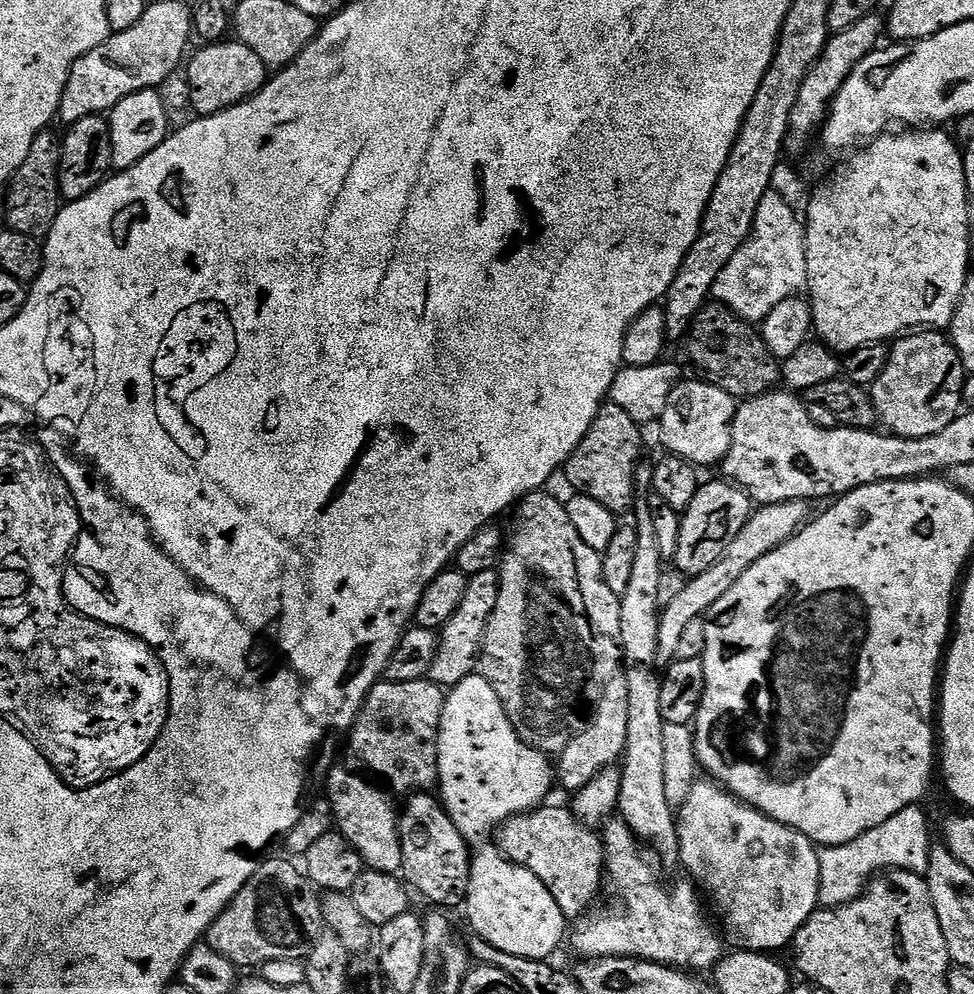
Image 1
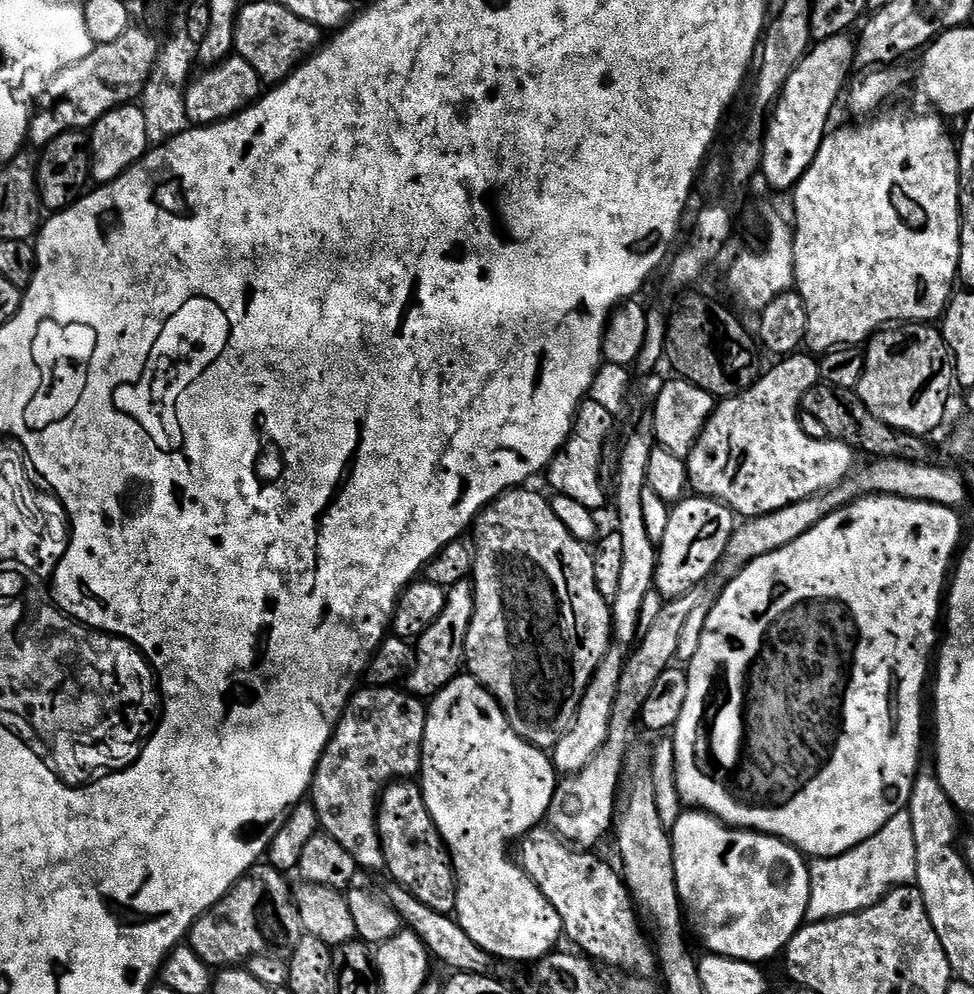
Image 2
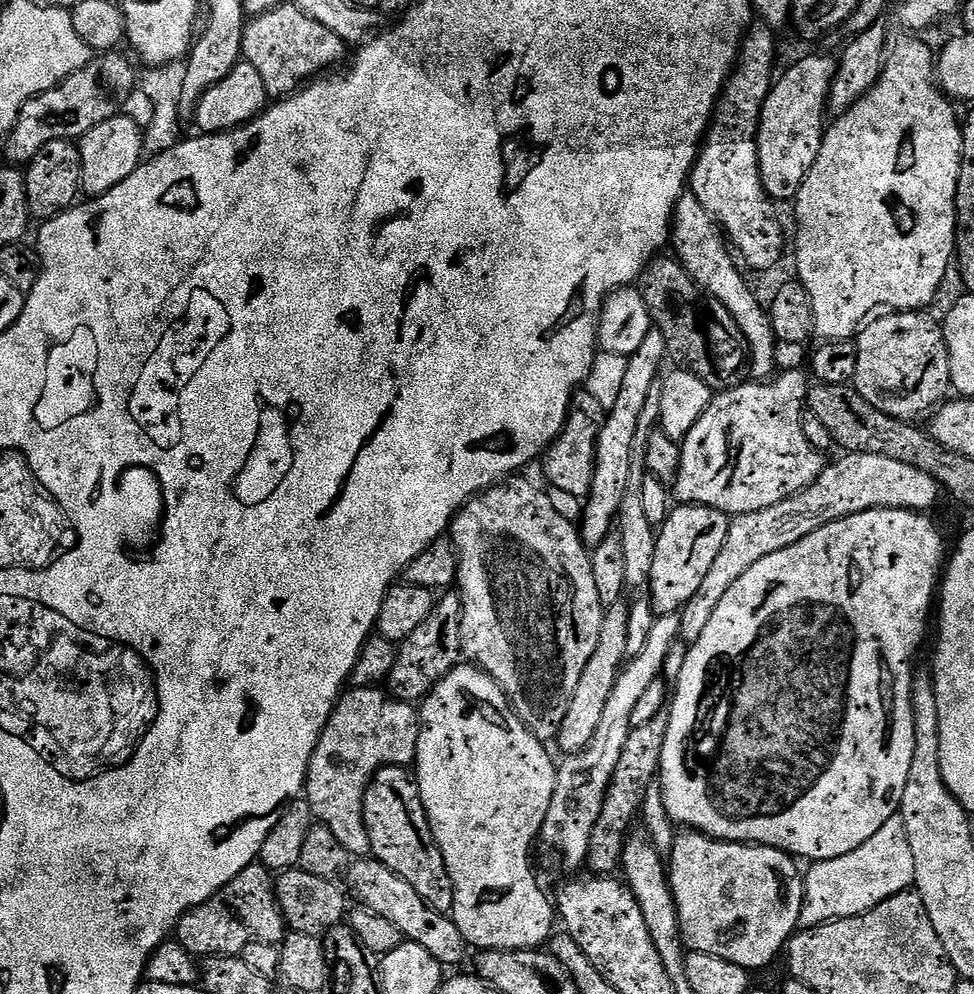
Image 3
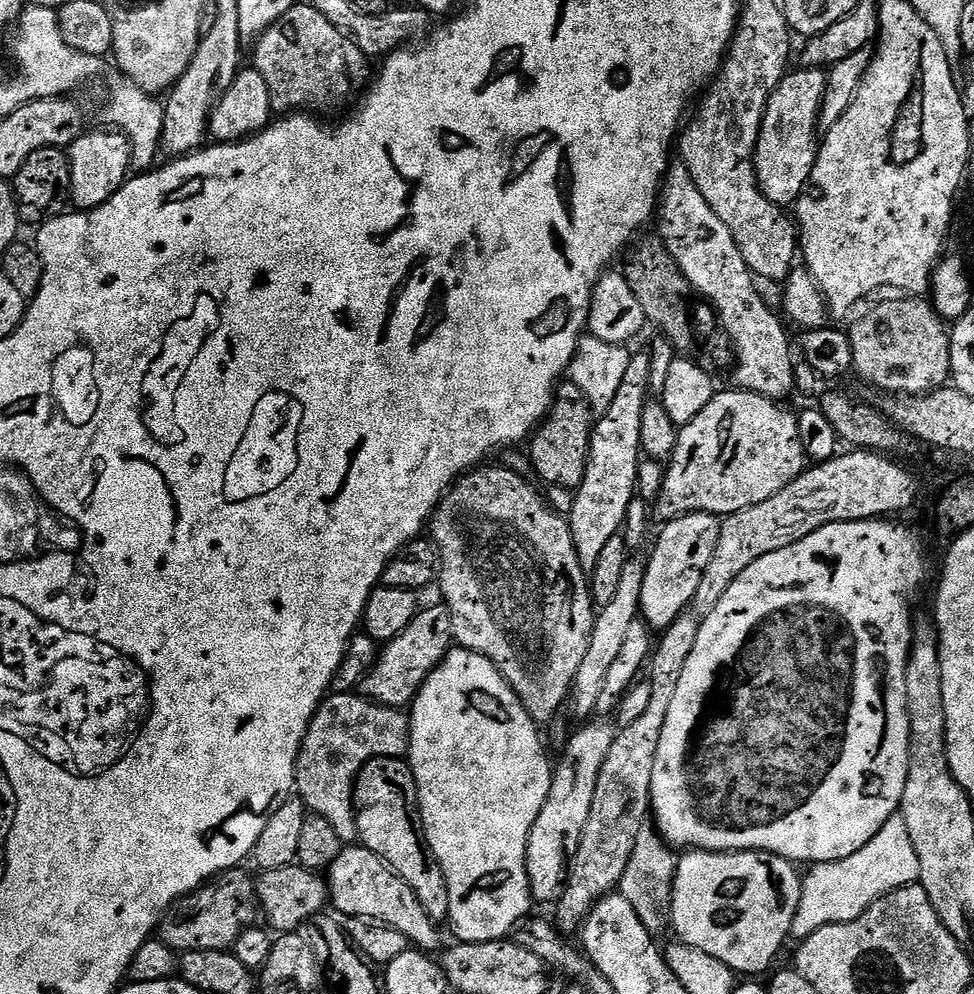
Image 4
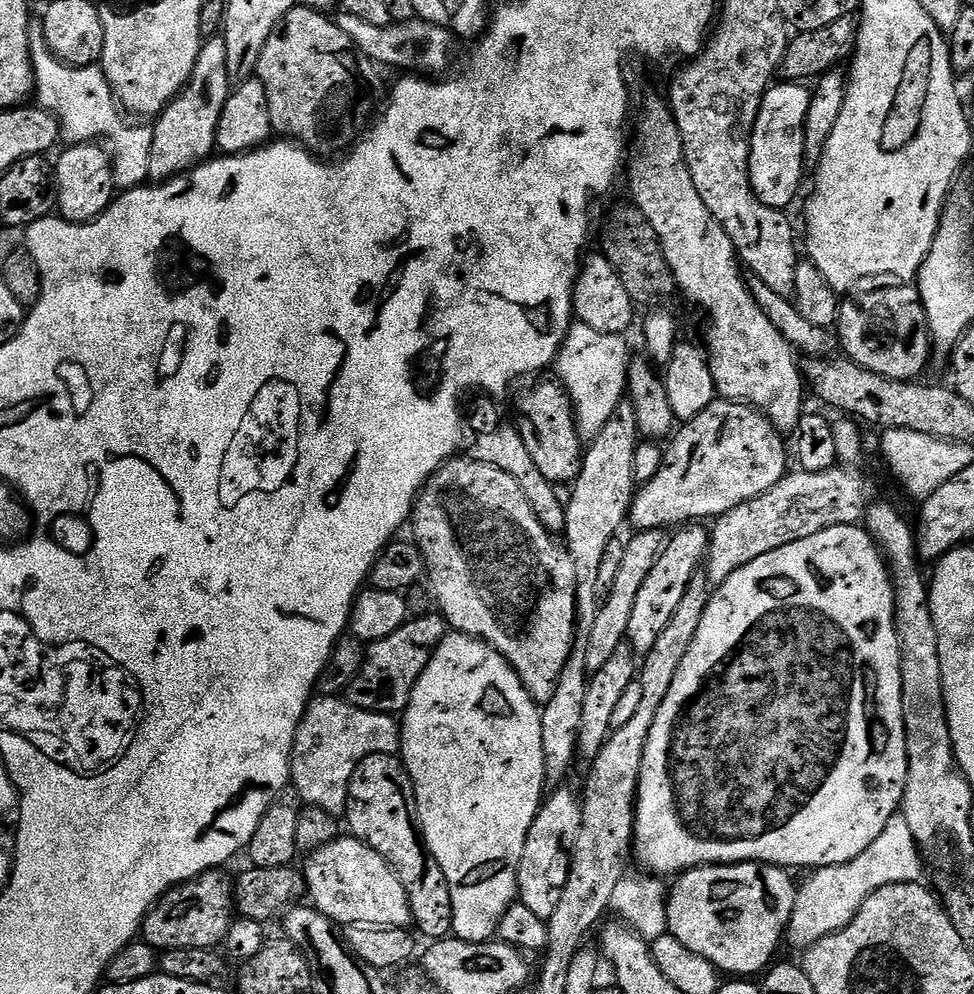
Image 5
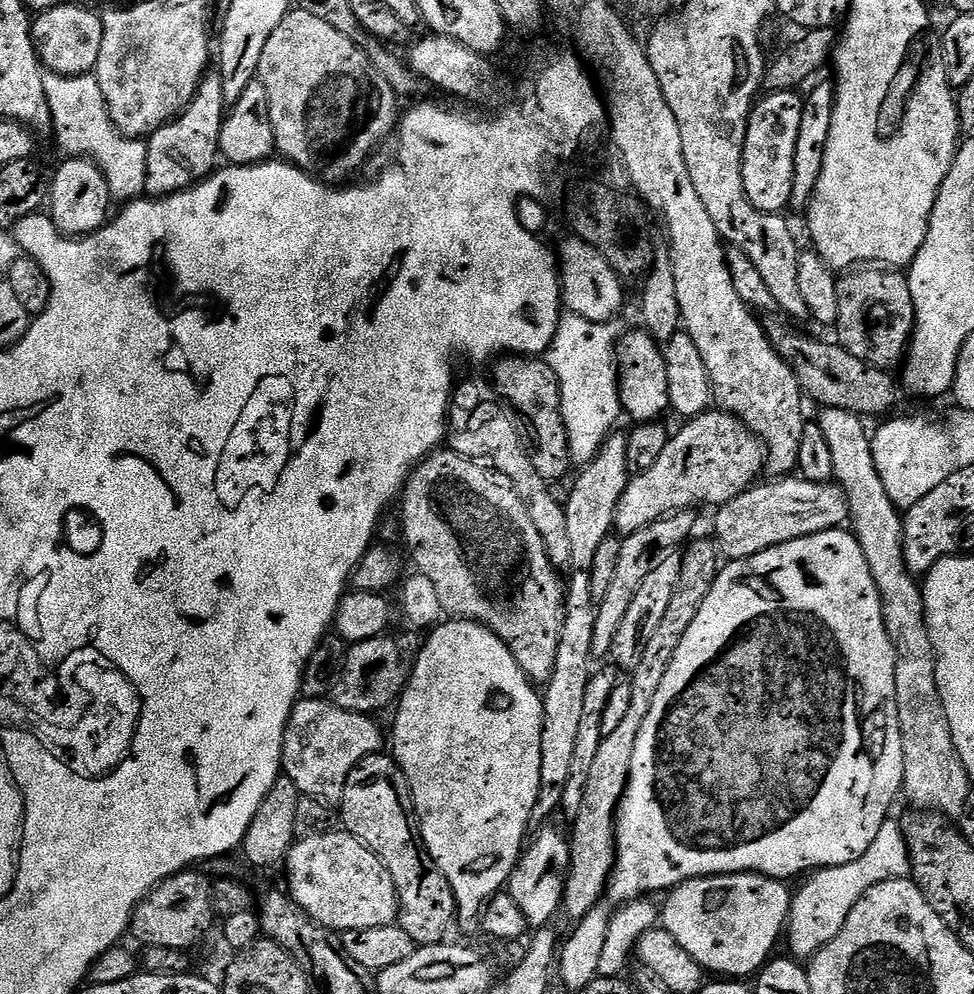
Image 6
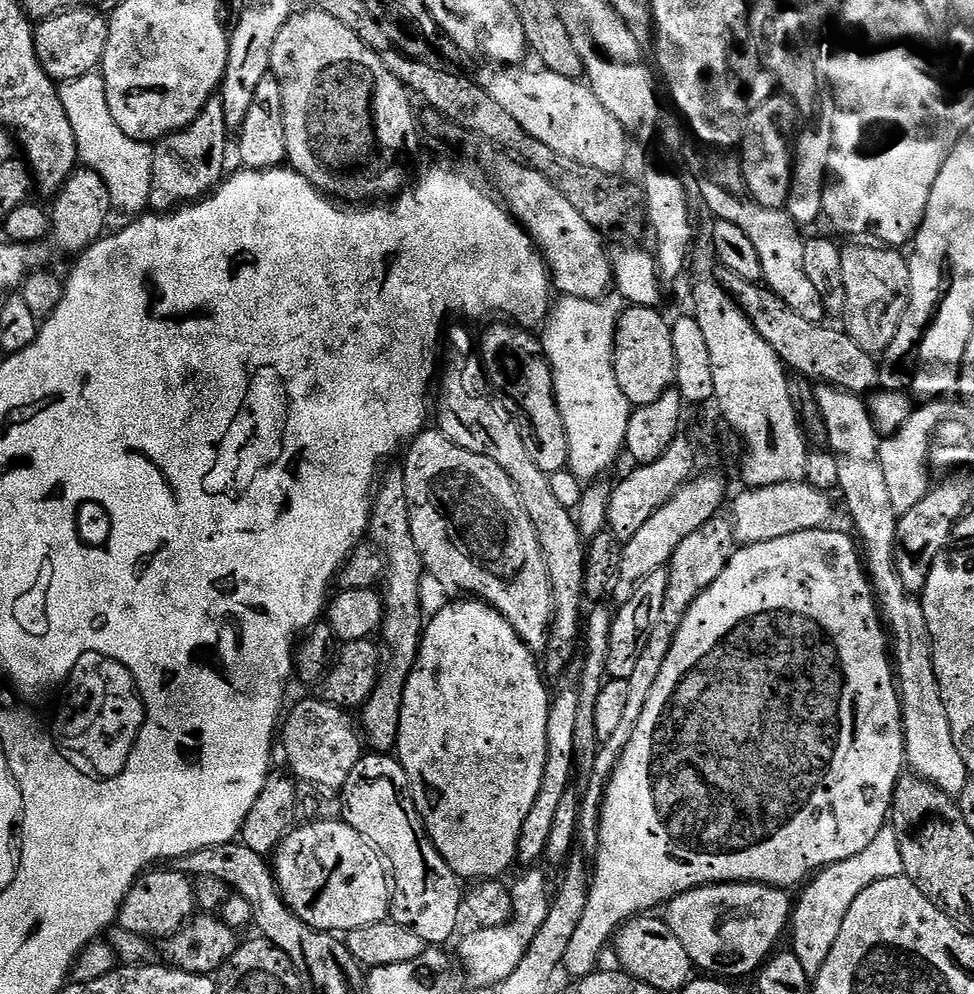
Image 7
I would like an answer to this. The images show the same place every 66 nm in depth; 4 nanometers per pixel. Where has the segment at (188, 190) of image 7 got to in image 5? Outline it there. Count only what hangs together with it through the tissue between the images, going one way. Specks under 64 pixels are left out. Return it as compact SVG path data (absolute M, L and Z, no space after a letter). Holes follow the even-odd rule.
M208 38L200 45L198 62L194 66L194 74L190 74L190 82L179 96L174 97L159 116L155 117L152 129L152 145L150 146L150 174L148 180L163 182L173 180L205 163L217 151L216 127L222 118L222 110L226 110L226 102L230 98L234 82L230 78L230 70L226 68L226 46L223 39Z

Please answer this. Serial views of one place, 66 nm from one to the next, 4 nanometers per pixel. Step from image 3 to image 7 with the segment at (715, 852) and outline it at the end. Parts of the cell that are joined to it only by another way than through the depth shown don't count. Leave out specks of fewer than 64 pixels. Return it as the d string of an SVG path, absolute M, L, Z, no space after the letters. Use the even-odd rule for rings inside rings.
M705 884L703 888L695 888L689 892L684 892L681 896L675 896L674 899L668 901L666 905L666 919L670 930L674 930L674 934L678 938L678 942L682 942L682 946L686 946L686 954L690 954L693 965L697 969L705 968L705 973L715 974L720 978L732 978L728 976L748 976L757 971L773 955L774 949L777 947L776 939L780 935L785 935L786 929L790 924L790 900L788 904L789 893L783 888L772 888L768 884Z

